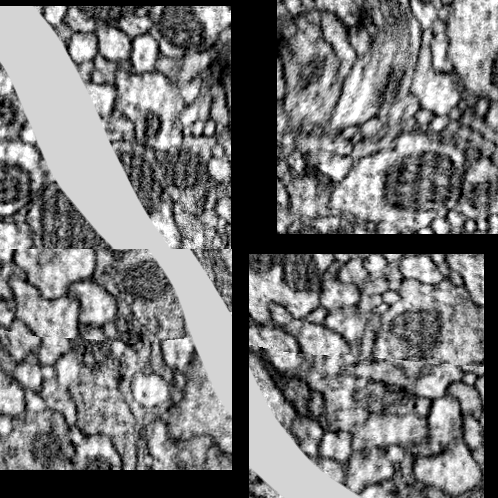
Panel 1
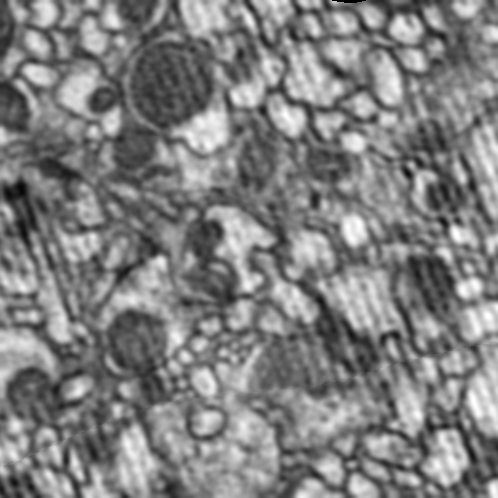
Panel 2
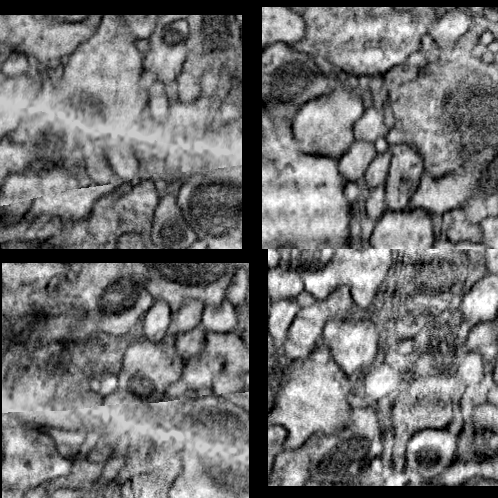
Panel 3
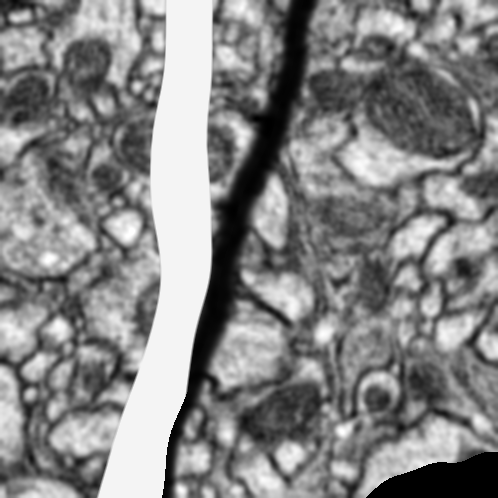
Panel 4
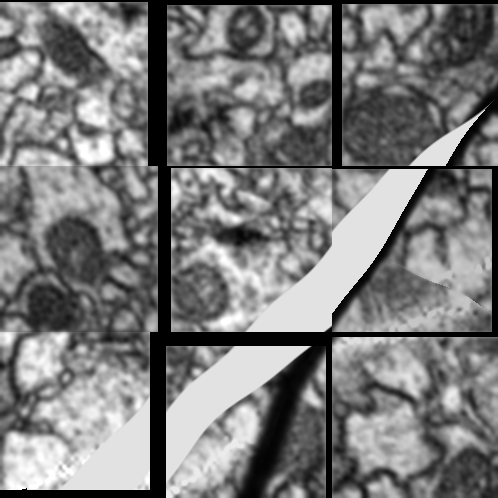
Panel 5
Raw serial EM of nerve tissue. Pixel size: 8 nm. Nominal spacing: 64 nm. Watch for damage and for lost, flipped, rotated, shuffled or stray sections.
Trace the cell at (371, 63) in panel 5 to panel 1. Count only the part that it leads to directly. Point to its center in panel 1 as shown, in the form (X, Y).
(100, 99)

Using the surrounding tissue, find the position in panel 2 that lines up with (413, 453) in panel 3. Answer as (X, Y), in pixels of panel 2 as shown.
(432, 212)

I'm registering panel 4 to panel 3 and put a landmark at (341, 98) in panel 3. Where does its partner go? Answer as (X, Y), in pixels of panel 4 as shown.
(25, 303)

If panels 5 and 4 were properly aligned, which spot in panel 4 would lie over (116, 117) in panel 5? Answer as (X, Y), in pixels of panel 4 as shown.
(263, 17)

